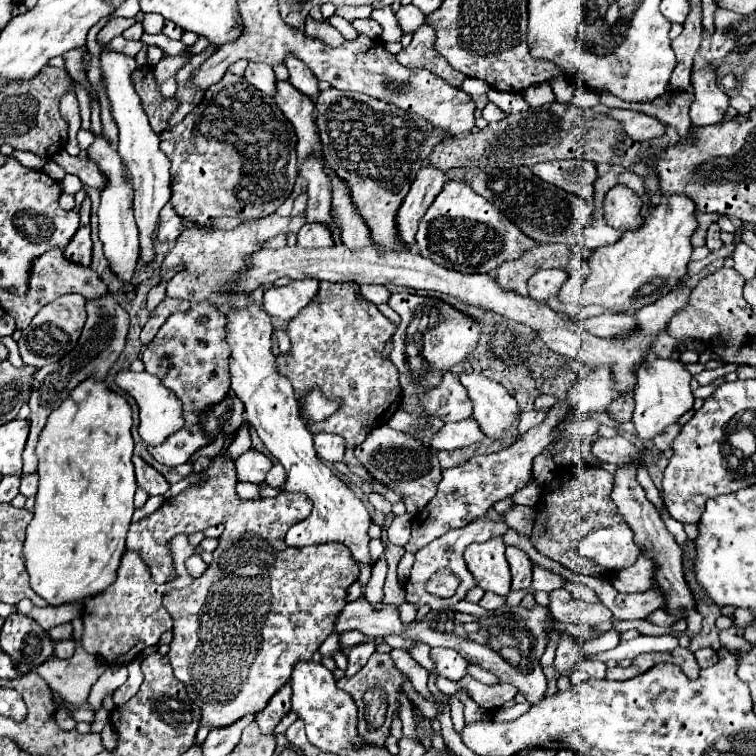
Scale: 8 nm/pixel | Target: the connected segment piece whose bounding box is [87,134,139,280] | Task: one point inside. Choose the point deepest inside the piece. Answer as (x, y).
(117, 230)

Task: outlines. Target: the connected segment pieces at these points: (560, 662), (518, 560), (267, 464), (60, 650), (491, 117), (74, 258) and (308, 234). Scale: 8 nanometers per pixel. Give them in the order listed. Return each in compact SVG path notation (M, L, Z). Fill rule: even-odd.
M567 634L557 646L557 656L555 656L553 668L555 668L555 672L573 670L573 666L579 662L579 658L581 658L581 646L577 644L577 640L571 634Z
M507 546L507 562L511 566L513 590L529 588L531 586L531 574L533 574L531 558L523 550L519 550L515 546Z
M251 448L235 460L235 466L237 466L237 478L241 482L259 484L259 482L265 480L265 474L271 470L273 464L271 464L269 456L265 456L263 452Z
M59 640L59 642L55 642L55 654L59 658L69 658L73 654L73 650L75 650L75 642L73 640Z
M489 102L482 111L482 117L484 117L487 122L498 122L506 117L506 114L501 111L499 106L495 106L492 102Z
M85 194L79 214L81 214L81 226L75 232L75 236L71 238L71 242L65 246L65 254L67 254L67 258L71 258L71 262L89 266L89 262L91 262L91 226L89 226L91 200L87 194Z
M305 224L297 234L297 246L299 248L323 248L323 246L333 246L333 242L331 242L331 234L327 226Z

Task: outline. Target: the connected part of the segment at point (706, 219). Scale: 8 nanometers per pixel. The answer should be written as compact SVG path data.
M697 214L697 228L695 228L693 236L691 236L691 244L693 246L703 246L703 242L695 242L695 240L703 240L703 234L705 234L707 226L713 222L711 216L713 214Z

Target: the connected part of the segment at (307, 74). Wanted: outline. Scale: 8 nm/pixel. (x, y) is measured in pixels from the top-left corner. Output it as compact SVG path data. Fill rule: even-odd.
M287 58L285 62L287 70L289 70L289 82L299 90L303 92L305 96L309 96L313 102L317 100L319 96L319 80L315 74L311 74L311 70L307 66L303 66L303 62L299 62L299 58Z

